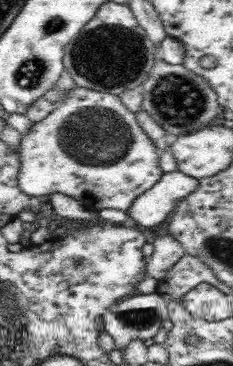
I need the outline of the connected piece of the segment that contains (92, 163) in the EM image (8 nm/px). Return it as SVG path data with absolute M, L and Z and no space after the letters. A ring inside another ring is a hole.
M75 85L55 100L53 109L40 121L30 123L27 133L21 134L18 150L21 154L19 188L34 197L62 194L77 200L81 207L92 213L101 209L115 209L127 213L143 193L163 177L159 146L143 130L135 118L135 112L123 103L121 96Z

